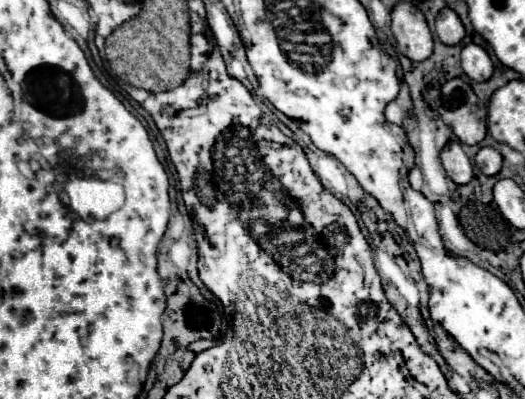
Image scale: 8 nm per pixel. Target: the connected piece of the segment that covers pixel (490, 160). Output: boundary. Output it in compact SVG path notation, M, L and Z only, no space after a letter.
M489 146L481 148L481 150L477 152L477 156L475 156L475 164L477 164L479 170L481 170L483 174L487 174L487 176L495 176L495 174L501 170L501 162L503 162L501 154L499 154L495 148L489 148Z

